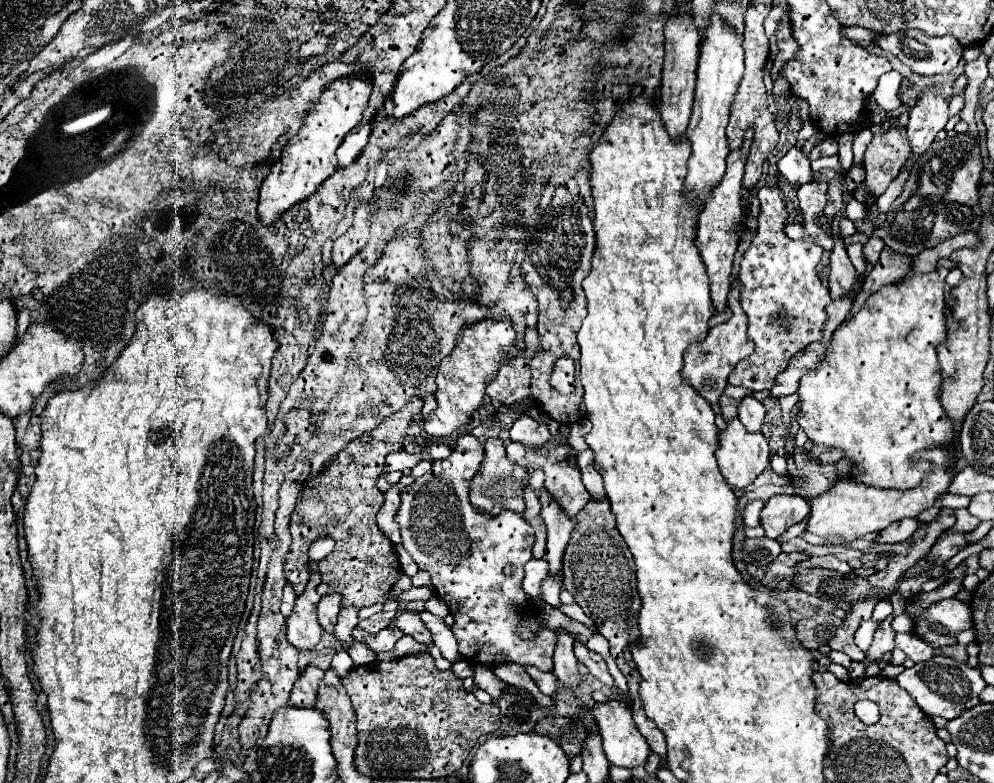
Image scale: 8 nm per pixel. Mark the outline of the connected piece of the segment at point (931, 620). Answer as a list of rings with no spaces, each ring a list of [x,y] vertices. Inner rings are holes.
[[[949,598],[949,600],[941,600],[941,602],[933,604],[929,610],[925,610],[915,620],[915,634],[921,636],[925,642],[929,642],[933,648],[941,648],[941,646],[957,644],[955,634],[959,634],[961,630],[967,630],[971,626],[973,626],[973,620],[971,620],[969,604]],[[931,624],[941,624],[951,634],[933,632]]]

